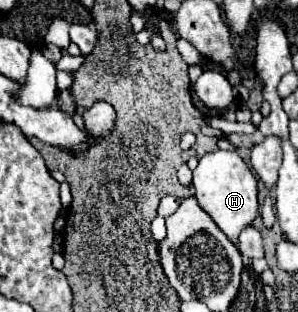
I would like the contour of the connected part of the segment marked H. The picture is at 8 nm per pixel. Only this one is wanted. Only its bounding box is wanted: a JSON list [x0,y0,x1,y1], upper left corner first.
[192,150,258,244]

